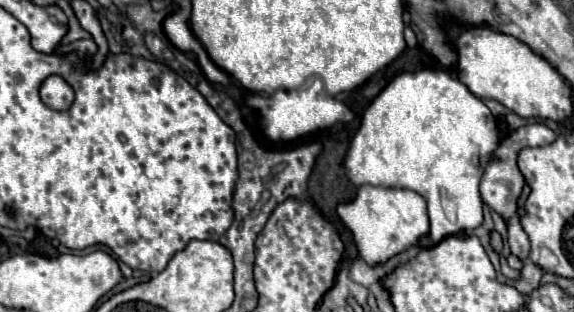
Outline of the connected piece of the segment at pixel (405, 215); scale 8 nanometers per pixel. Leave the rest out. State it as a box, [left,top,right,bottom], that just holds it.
[337,185,429,267]

